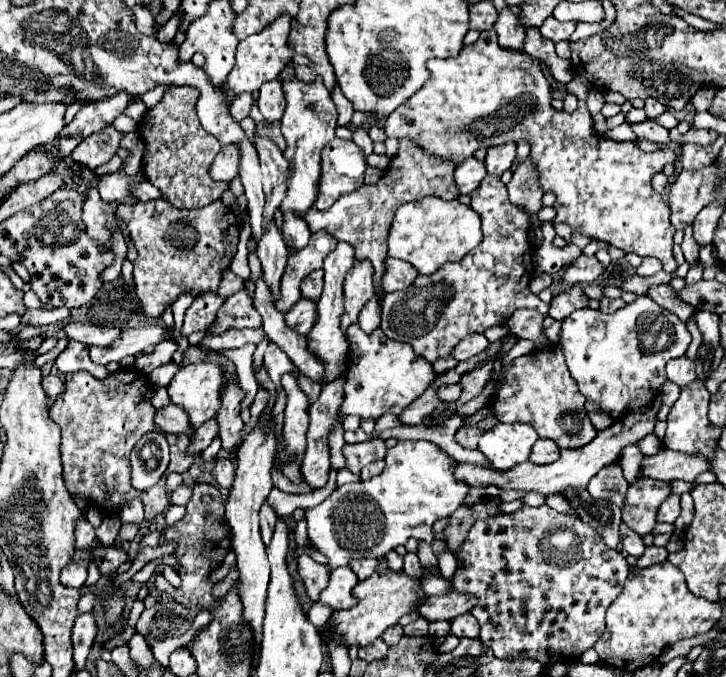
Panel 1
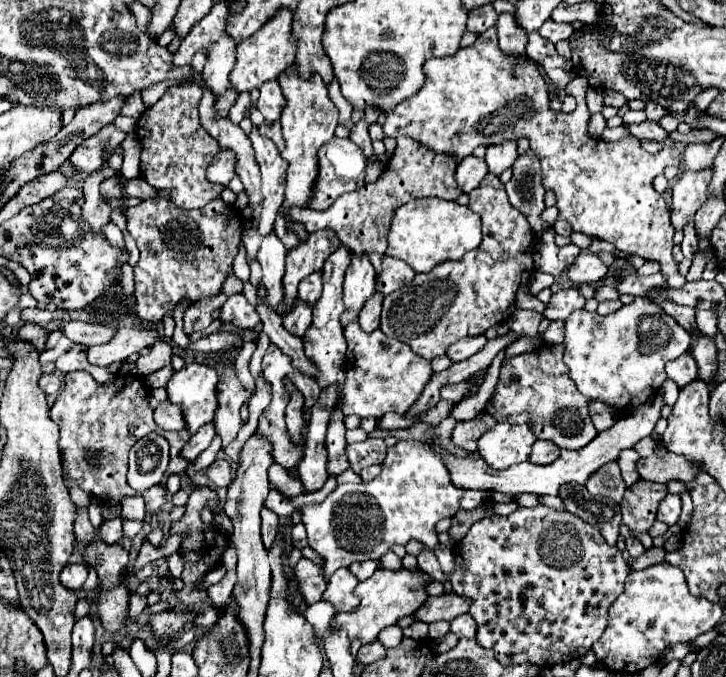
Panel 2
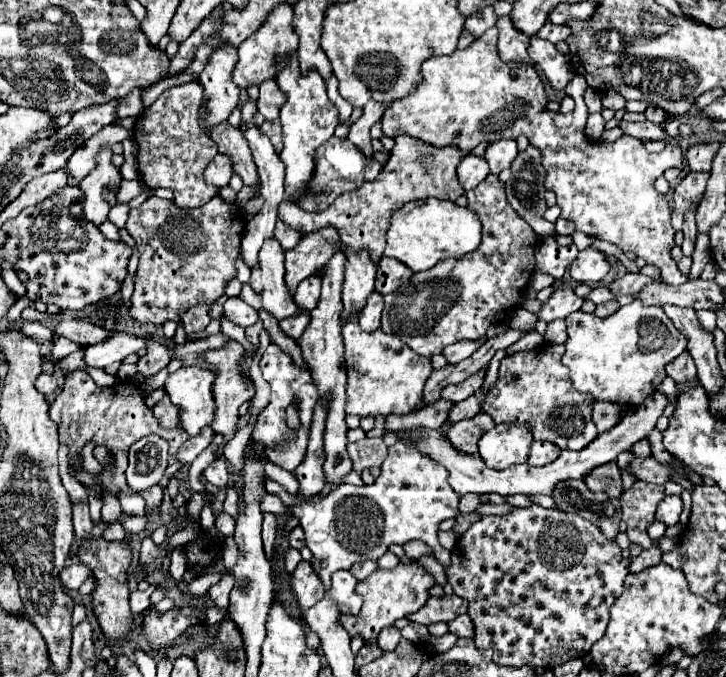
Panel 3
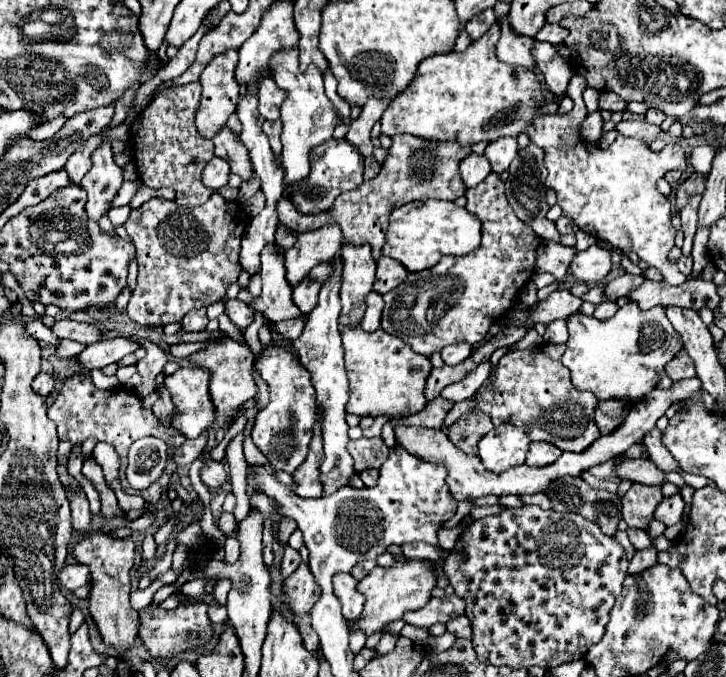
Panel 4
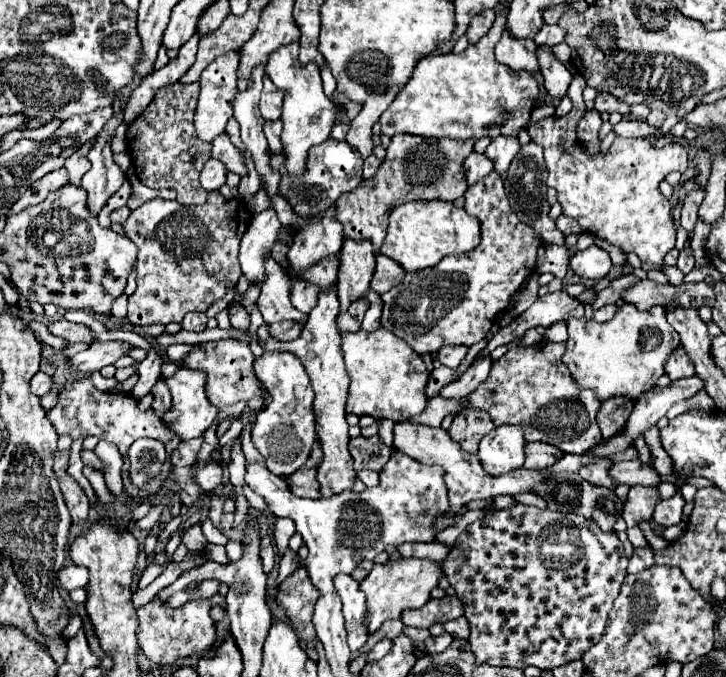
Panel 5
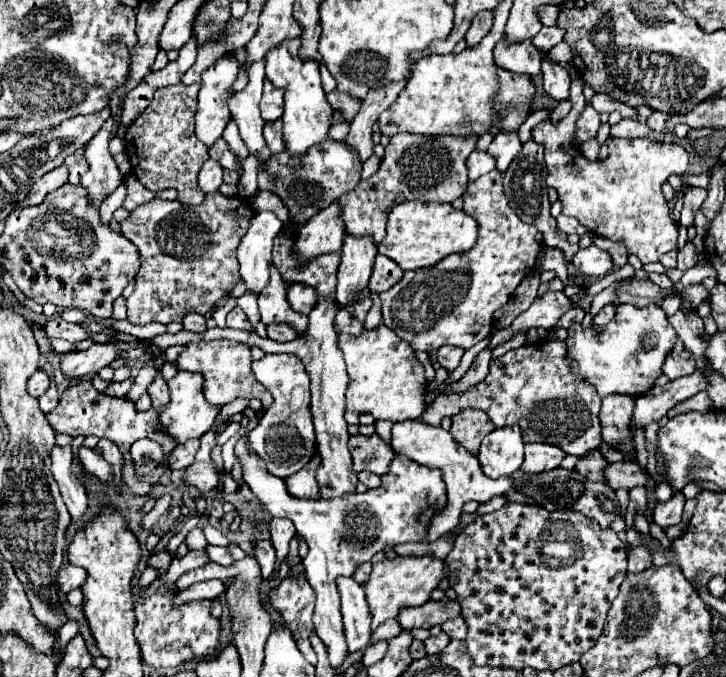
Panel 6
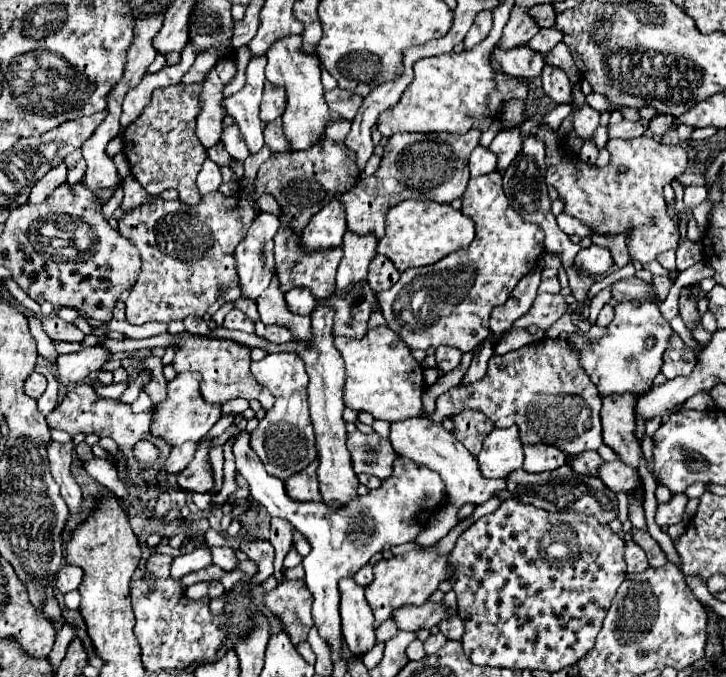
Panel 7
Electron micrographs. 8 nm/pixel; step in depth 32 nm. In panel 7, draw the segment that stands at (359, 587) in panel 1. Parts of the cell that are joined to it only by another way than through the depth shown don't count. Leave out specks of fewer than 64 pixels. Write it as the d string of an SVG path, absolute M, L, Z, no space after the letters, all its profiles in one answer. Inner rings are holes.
M432 548L408 552L406 556L394 556L390 560L380 560L378 564L374 564L374 580L370 582L370 586L366 586L366 600L374 614L374 628L378 628L384 620L392 618L394 610L404 604L424 604L438 588L438 584L450 578L450 574L452 572L446 558L438 556Z

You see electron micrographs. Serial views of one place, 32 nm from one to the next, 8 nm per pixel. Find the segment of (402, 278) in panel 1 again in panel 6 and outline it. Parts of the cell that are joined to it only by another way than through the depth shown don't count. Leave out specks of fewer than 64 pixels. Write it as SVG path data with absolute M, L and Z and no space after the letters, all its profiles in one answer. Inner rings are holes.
M378 254L368 288L372 292L378 292L378 294L384 292L384 290L390 290L394 284L398 284L402 280L402 274L404 272L402 272L402 268L398 264L394 264L394 262L390 262L390 258Z

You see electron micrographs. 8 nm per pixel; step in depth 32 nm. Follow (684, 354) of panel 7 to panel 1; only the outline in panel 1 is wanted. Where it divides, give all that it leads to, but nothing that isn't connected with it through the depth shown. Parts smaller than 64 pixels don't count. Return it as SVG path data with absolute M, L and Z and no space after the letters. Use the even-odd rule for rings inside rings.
M686 356L674 358L674 362L668 362L666 364L666 374L668 374L668 380L676 382L678 386L686 386L686 384L690 384L690 382L696 380L694 362L688 360Z

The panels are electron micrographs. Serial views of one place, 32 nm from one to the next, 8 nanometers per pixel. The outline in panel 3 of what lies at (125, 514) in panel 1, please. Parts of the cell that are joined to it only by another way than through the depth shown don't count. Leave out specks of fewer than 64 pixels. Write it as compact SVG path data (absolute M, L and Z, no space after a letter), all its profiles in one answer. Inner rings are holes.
M120 494L118 496L120 504L122 504L122 512L126 516L146 516L146 508L144 508L144 498L140 494Z

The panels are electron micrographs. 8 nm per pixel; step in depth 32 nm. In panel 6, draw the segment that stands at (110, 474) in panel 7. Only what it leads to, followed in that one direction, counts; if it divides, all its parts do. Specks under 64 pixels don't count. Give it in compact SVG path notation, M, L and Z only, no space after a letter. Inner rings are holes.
M82 446L80 452L78 452L78 458L80 458L84 470L88 470L88 472L94 474L94 476L98 476L104 484L110 482L110 478L112 478L112 468L110 468L108 462L104 462L102 456L98 456L94 450Z

